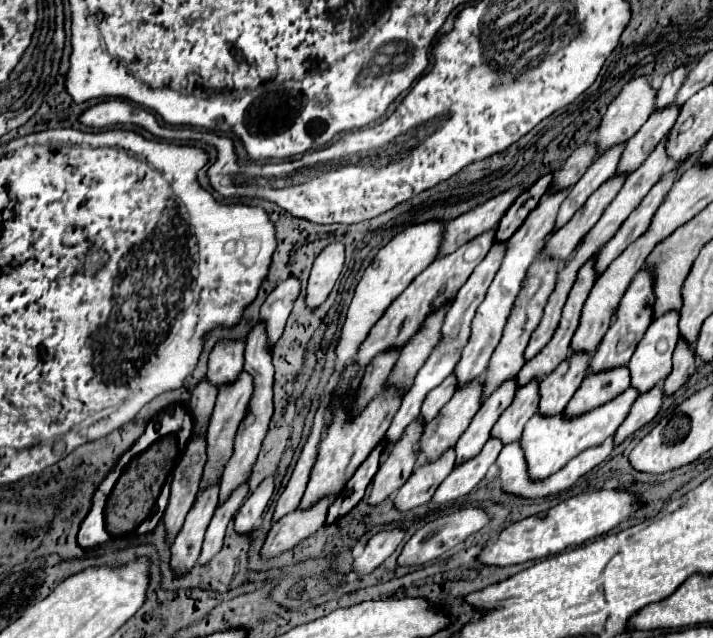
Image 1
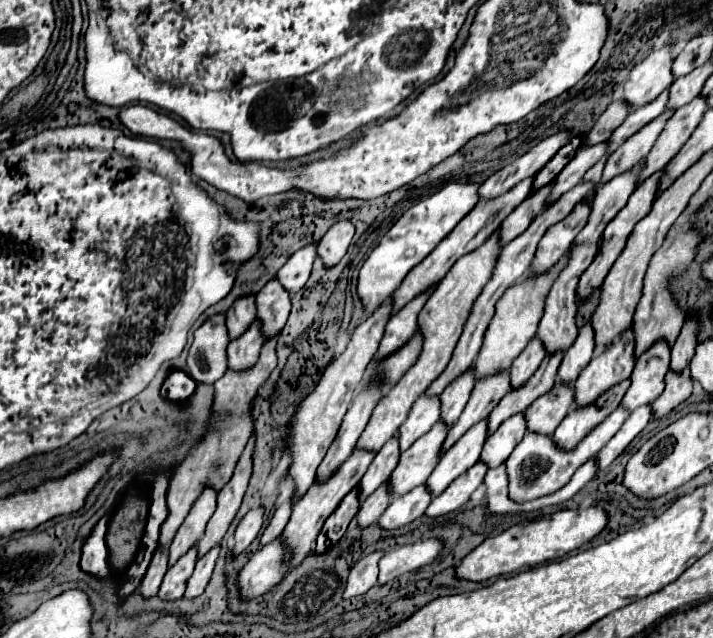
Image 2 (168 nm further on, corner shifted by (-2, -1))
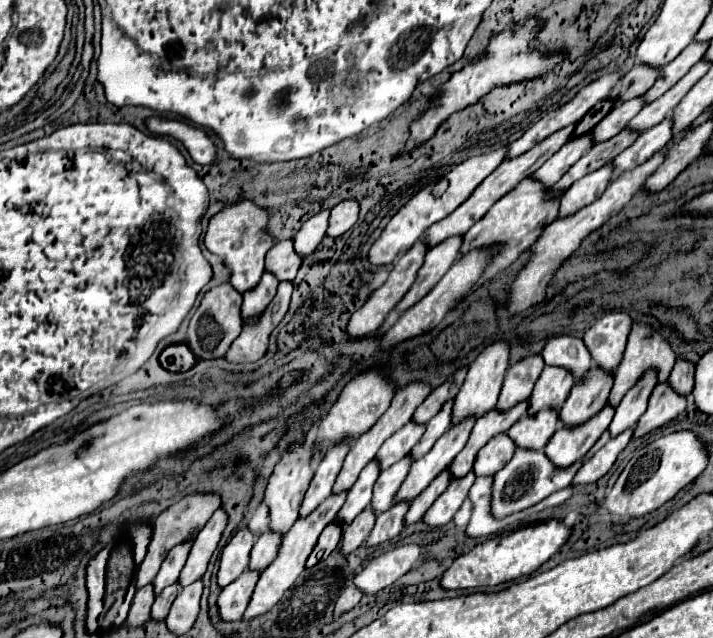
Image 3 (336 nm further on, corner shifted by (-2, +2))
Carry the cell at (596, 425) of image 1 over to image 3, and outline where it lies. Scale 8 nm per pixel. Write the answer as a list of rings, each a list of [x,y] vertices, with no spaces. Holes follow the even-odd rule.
[[[605,430],[601,434],[601,438],[593,444],[593,448],[585,454],[583,460],[567,466],[567,468],[559,468],[555,464],[551,464],[545,456],[545,452],[537,452],[537,450],[527,450],[527,448],[519,448],[513,458],[495,474],[495,480],[493,480],[493,516],[509,516],[513,512],[519,512],[519,510],[525,510],[537,502],[541,502],[545,496],[565,488],[571,484],[575,472],[583,466],[583,462],[587,458],[591,458],[599,448],[603,448],[605,442],[611,440],[611,434],[609,430]]]

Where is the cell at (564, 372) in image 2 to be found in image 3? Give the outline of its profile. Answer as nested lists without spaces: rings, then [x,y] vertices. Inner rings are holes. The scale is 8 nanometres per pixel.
[[[545,366],[543,374],[539,376],[535,390],[529,398],[531,408],[527,414],[539,412],[543,408],[559,410],[563,406],[563,402],[567,400],[573,384],[575,384],[573,372],[567,372],[565,368],[559,368],[559,366]]]

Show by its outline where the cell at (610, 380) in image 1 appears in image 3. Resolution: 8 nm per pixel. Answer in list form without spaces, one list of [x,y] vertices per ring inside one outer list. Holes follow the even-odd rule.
[[[605,404],[605,408],[597,412],[597,416],[589,418],[585,424],[561,424],[551,436],[549,444],[545,446],[547,458],[559,468],[567,468],[569,464],[581,460],[587,454],[587,450],[597,442],[597,438],[609,428],[613,414],[615,408],[611,404]]]

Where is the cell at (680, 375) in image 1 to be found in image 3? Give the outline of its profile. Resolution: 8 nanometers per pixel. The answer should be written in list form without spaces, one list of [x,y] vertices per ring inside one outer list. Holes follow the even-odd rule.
[[[659,382],[649,398],[649,406],[645,410],[645,414],[641,416],[641,420],[635,426],[635,434],[633,438],[639,438],[659,426],[663,426],[665,422],[673,420],[675,416],[679,416],[685,410],[687,404],[687,396],[681,396],[679,392],[675,392],[669,382]]]

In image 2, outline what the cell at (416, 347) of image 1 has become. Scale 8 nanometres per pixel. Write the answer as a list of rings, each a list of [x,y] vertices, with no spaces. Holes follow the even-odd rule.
[[[493,231],[493,235],[489,235],[489,239],[485,239],[485,243],[481,247],[477,247],[477,251],[471,251],[469,255],[463,255],[461,259],[457,259],[457,263],[447,271],[445,279],[441,279],[441,285],[435,289],[435,293],[429,297],[429,303],[425,303],[425,307],[419,313],[419,327],[425,333],[425,341],[423,341],[423,351],[421,357],[417,359],[417,363],[405,373],[405,377],[387,391],[387,395],[381,397],[381,401],[377,403],[377,407],[373,409],[373,415],[363,431],[363,435],[357,441],[357,449],[363,451],[379,451],[401,427],[401,423],[407,419],[413,403],[425,393],[425,389],[445,371],[453,349],[459,341],[459,335],[463,331],[463,325],[469,317],[469,311],[473,307],[473,299],[477,299],[477,295],[481,293],[481,287],[485,287],[485,283],[489,281],[489,275],[493,275],[493,267],[497,263],[497,255],[501,255],[501,237],[499,231]]]

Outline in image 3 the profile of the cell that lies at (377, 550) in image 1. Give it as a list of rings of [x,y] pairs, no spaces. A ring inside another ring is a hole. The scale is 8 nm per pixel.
[[[347,586],[347,588],[341,592],[341,596],[339,596],[337,604],[335,604],[335,616],[351,610],[351,608],[361,600],[361,596],[363,596],[363,592],[361,592],[357,586]]]

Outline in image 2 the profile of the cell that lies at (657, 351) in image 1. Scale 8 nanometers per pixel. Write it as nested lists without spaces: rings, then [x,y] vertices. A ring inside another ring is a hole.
[[[665,341],[655,343],[645,355],[637,359],[631,375],[631,387],[621,405],[631,413],[641,405],[651,405],[663,391],[663,377],[669,371],[669,347]]]

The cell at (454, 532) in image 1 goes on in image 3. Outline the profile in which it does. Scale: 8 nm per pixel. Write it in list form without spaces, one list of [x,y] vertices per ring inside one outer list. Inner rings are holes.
[[[419,544],[395,546],[377,558],[371,558],[367,566],[355,576],[355,586],[363,588],[365,594],[375,594],[385,586],[393,584],[405,572],[409,572],[421,556]]]

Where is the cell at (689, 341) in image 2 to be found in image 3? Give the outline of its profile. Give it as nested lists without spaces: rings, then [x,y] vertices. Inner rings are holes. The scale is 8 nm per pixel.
[[[677,360],[671,374],[669,374],[669,384],[681,392],[681,394],[689,394],[693,390],[693,372],[695,372],[695,366],[693,362],[689,360]]]

